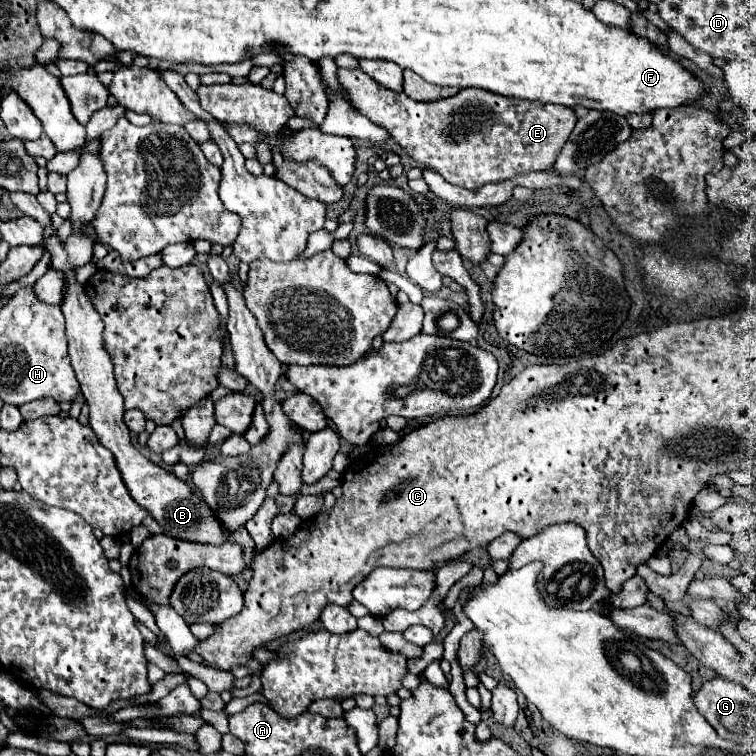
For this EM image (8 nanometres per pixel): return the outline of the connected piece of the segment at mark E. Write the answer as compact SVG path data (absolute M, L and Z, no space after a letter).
M359 67L357 69L337 69L337 81L351 105L365 115L371 123L387 129L387 133L421 165L429 167L445 177L451 185L459 185L465 189L479 189L485 183L497 183L511 179L519 173L543 171L555 163L557 153L569 139L575 127L573 109L553 103L537 103L517 97L495 95L485 89L461 89L455 97L439 99L431 103L421 103L409 99L405 93L395 93L391 89L383 89L377 81L371 81Z

